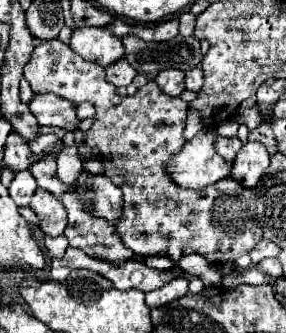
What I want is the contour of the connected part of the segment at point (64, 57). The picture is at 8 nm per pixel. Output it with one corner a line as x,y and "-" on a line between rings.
60,40
40,42
34,48
24,78
34,94
52,92
74,104
88,100
96,106
96,122
86,132
86,144
100,150
104,174
124,192
124,218
116,230
136,256
166,254
178,262
186,254
200,254
208,262
224,264
250,252
262,240
254,216
256,190
246,190
232,180
228,188
214,184
206,190
184,190
166,180
166,160
186,142
182,130
188,104
180,96
164,96
152,80
134,96
120,98
114,84
106,82
100,64
82,60

